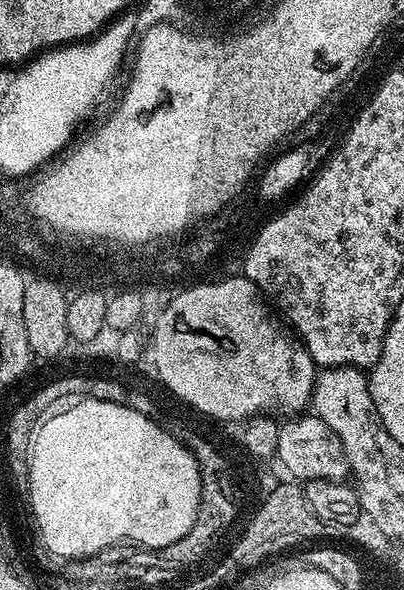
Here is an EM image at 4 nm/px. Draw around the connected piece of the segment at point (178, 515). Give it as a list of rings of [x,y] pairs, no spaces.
[[[86,407],[77,411],[70,409],[70,414],[66,417],[58,417],[49,426],[40,431],[37,440],[35,463],[36,480],[36,507],[39,512],[40,528],[46,533],[46,541],[51,547],[56,547],[62,553],[78,553],[83,559],[93,558],[101,554],[102,551],[97,545],[116,543],[117,541],[129,543],[135,541],[135,546],[145,547],[147,550],[155,551],[168,547],[176,543],[182,536],[188,535],[190,528],[197,518],[198,504],[201,498],[198,496],[198,483],[201,481],[201,472],[192,472],[190,457],[182,453],[182,449],[174,446],[173,439],[164,439],[157,431],[152,431],[149,421],[144,421],[142,417],[130,415],[125,410],[115,411],[110,407]]]

